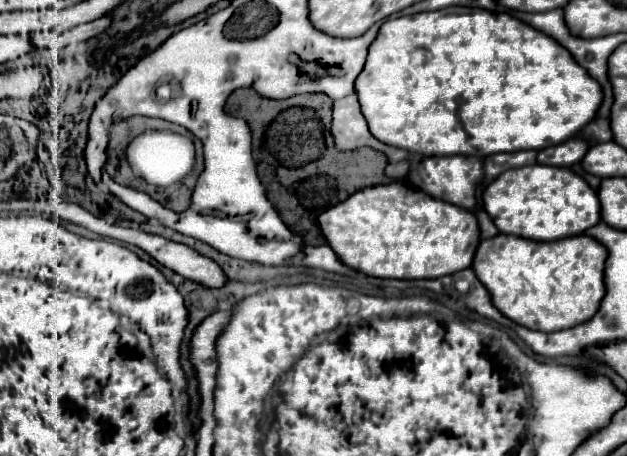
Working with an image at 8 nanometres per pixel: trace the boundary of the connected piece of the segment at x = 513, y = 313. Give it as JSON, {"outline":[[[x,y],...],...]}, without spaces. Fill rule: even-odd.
{"outline":[[[509,234],[481,240],[473,270],[489,290],[493,304],[513,322],[541,332],[557,332],[591,320],[605,296],[607,250],[581,234],[557,242],[533,242]]]}

